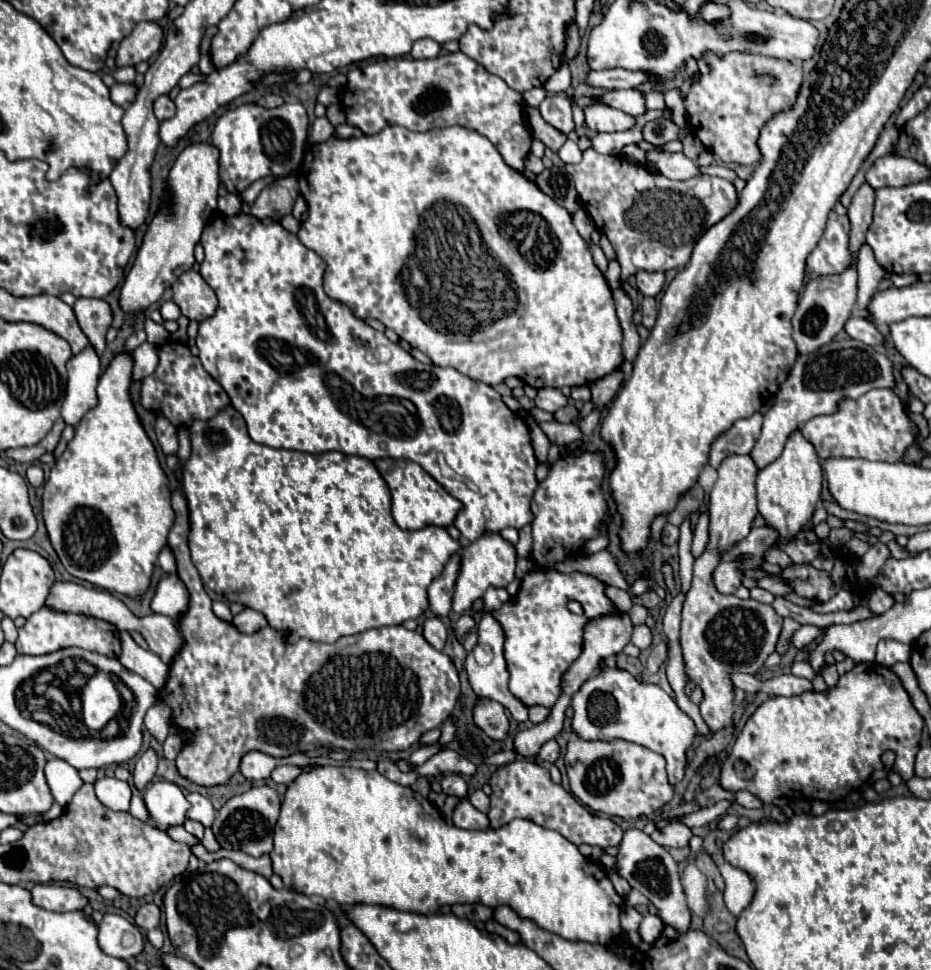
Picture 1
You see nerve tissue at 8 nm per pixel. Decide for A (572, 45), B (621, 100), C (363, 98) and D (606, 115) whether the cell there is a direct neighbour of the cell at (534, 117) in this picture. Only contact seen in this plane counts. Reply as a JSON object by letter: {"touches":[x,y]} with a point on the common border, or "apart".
{"A":"apart","B":"apart","C":{"touches":[527,122]},"D":"apart"}

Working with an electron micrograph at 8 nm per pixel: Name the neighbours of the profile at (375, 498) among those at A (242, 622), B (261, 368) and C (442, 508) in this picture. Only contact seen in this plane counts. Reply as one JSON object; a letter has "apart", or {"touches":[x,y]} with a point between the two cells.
{"A":{"touches":[259,612]},"B":{"touches":[292,449]},"C":{"touches":[391,505]}}

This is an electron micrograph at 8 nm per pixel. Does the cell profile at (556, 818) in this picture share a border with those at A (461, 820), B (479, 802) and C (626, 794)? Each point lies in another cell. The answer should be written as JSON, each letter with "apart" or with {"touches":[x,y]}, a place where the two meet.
{"A":{"touches":[488,819]},"B":{"touches":[489,804]},"C":{"touches":[589,807]}}

